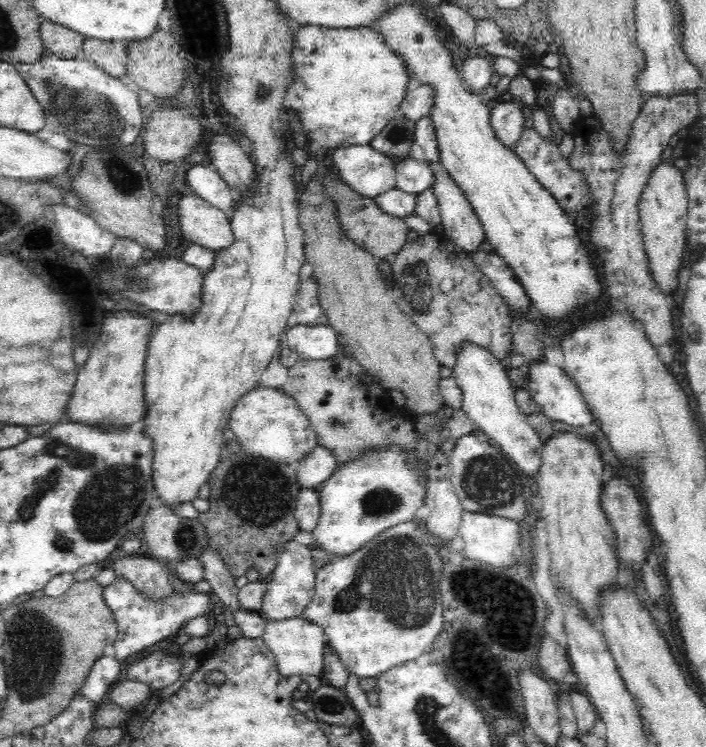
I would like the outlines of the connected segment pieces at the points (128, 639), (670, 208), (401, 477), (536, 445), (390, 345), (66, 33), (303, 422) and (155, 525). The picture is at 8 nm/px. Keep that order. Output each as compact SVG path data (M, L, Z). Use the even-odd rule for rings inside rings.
M114 579L110 586L104 587L103 597L117 622L117 637L110 650L119 661L146 650L148 646L164 638L168 639L168 636L178 635L184 622L207 613L208 606L212 602L210 595L204 592L188 592L188 594L163 596L162 599L152 600L142 595L125 579Z
M661 162L654 168L645 189L638 200L639 221L643 234L650 272L659 289L667 296L679 286L679 270L685 268L685 230L689 198L683 179L683 171L674 164Z
M395 445L380 452L366 452L348 464L338 465L316 489L320 518L312 531L315 542L336 557L349 555L368 540L390 527L418 520L415 516L424 505L427 479L418 468L411 468Z
M474 343L460 344L457 353L451 371L462 393L462 411L468 415L476 429L488 437L488 442L493 447L497 447L516 464L518 470L538 480L543 440L530 427L527 415L520 412L514 388L506 373L507 363L498 361L489 351Z
M315 172L310 180L301 185L297 198L299 205L299 225L304 233L304 252L306 261L312 266L312 275L318 283L319 302L329 325L340 333L347 350L354 356L373 380L387 390L396 389L406 396L405 405L412 416L437 412L446 402L438 390L441 365L434 357L429 339L399 310L392 300L391 290L386 290L386 282L378 272L379 260L366 250L354 244L344 233L337 219L335 205L322 188L321 173Z
M41 21L39 31L44 53L63 59L79 57L84 40L81 34L50 21Z
M261 384L238 399L231 410L228 428L236 435L245 454L287 465L296 465L319 445L318 434L312 429L306 414L299 409L296 399L286 394L282 388L270 388Z
M155 504L150 508L142 524L144 540L150 548L152 556L158 561L171 564L180 558L197 558L204 548L208 547L204 525L197 519L187 519L174 515L164 504Z

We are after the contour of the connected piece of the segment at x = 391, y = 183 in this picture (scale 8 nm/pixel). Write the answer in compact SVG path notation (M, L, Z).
M370 144L328 153L340 178L354 192L373 199L395 187L396 160L376 152Z

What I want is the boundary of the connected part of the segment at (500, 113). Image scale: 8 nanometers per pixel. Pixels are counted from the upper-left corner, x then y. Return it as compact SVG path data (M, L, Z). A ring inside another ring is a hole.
M501 101L490 109L490 124L498 140L511 149L524 128L524 113L518 103Z

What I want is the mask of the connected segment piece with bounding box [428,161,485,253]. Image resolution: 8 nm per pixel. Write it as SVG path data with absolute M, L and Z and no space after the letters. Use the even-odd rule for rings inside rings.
M429 162L428 166L432 169L434 182L432 182L432 190L438 201L438 210L440 213L440 223L444 228L445 235L460 248L463 248L467 253L476 253L480 248L480 243L484 240L484 229L470 206L468 199L464 196L462 189L459 188L457 182L452 180L452 177L446 172L446 169L440 162Z

